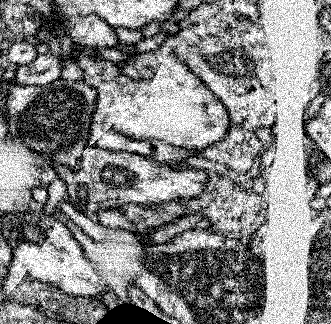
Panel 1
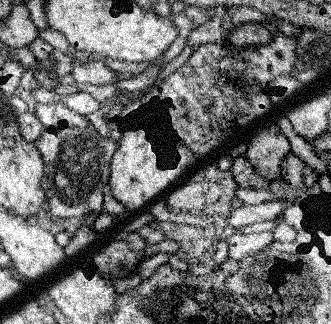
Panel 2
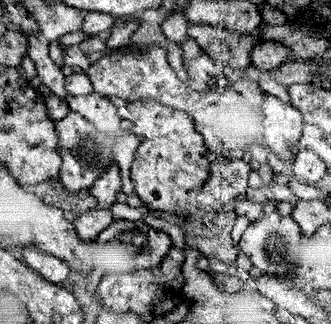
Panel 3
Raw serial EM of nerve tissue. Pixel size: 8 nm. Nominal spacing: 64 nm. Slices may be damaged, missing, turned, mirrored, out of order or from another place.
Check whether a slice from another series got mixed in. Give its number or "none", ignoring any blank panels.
none

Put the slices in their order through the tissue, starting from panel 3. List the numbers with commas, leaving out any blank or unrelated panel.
3, 2, 1

